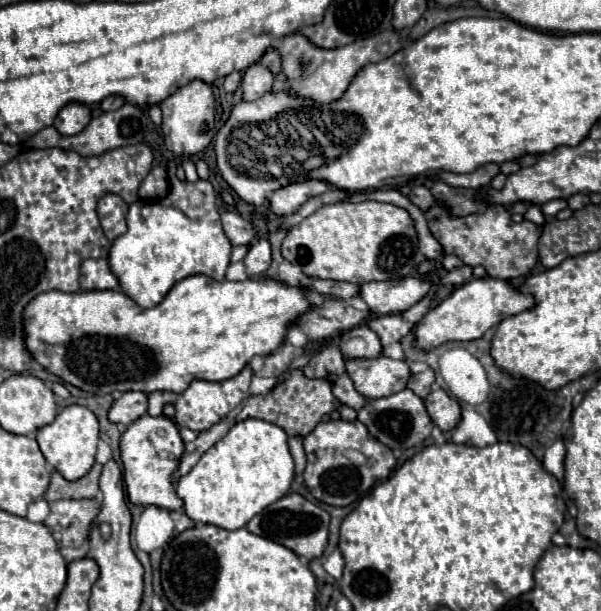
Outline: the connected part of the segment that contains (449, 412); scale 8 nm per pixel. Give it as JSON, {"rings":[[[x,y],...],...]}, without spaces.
{"rings":[[[433,390],[427,398],[425,398],[425,408],[433,420],[433,424],[437,424],[443,432],[449,432],[451,428],[455,428],[455,424],[461,418],[461,406],[457,400],[453,400],[445,390]]]}

